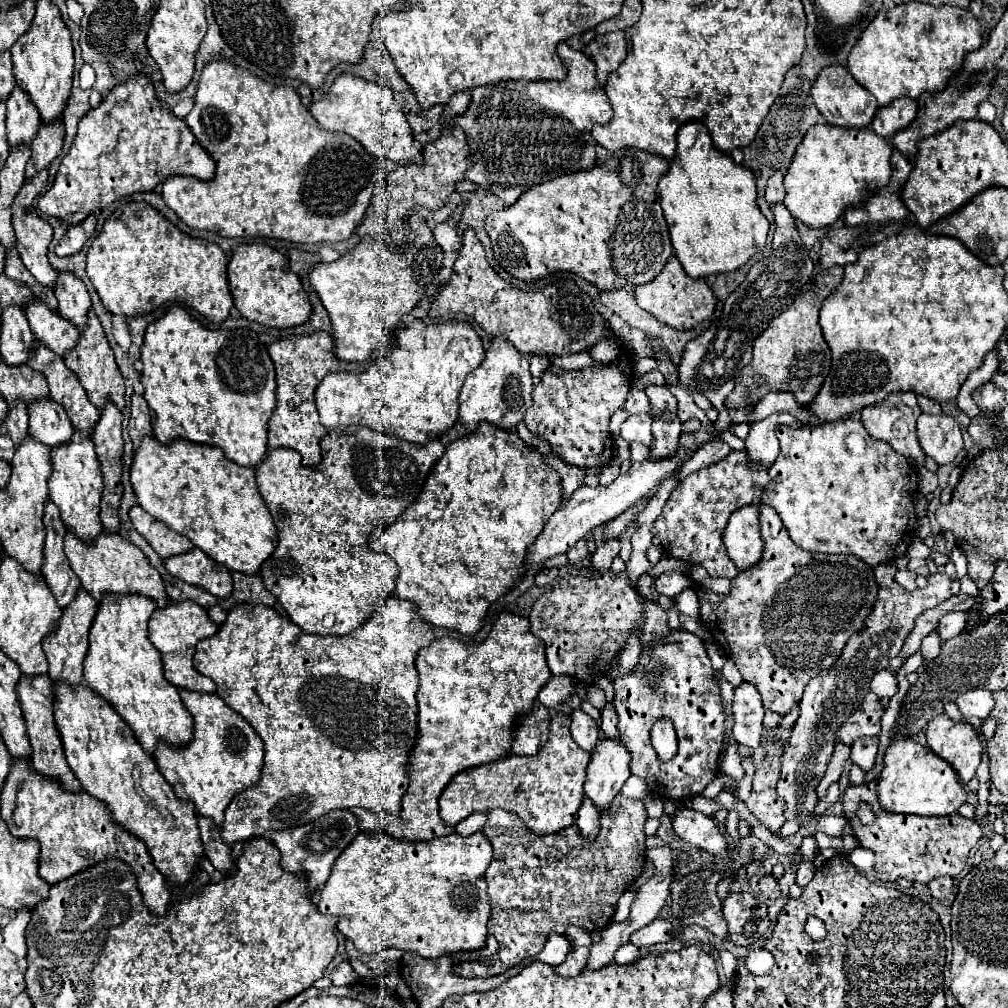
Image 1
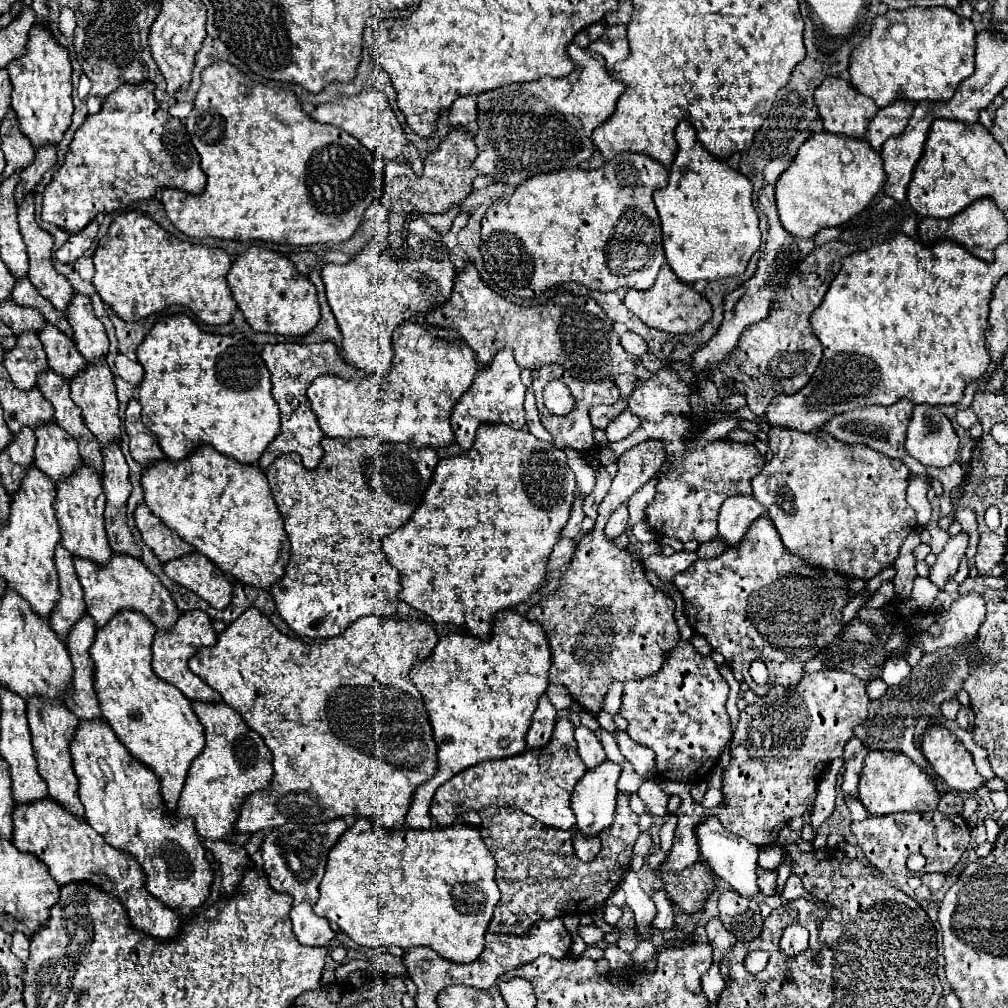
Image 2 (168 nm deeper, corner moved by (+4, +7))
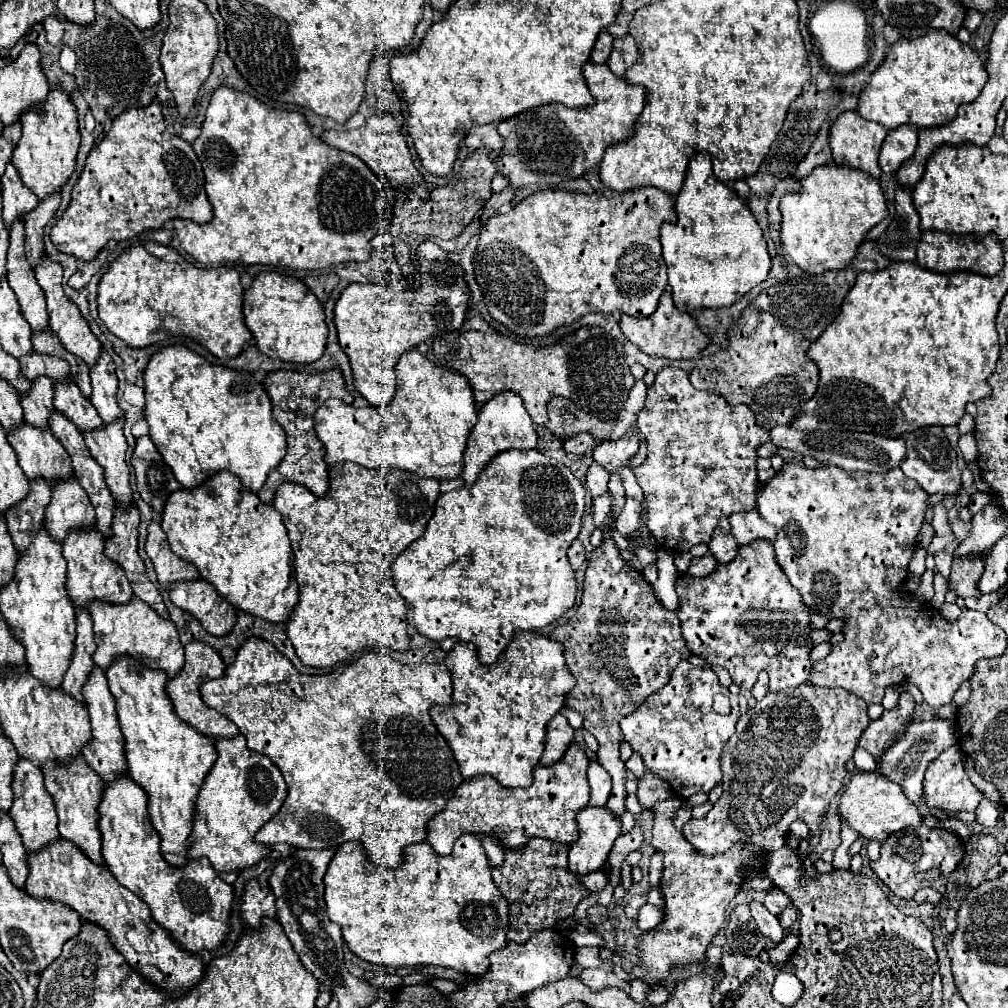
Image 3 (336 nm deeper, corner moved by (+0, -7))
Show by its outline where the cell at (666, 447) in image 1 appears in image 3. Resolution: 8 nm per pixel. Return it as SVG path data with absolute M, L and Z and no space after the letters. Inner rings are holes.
M603 533L603 545L589 557L581 605L567 625L553 629L551 639L563 643L565 663L577 679L565 705L583 715L583 729L599 741L599 763L613 779L607 809L621 819L627 797L627 769L619 759L619 745L623 741L619 721L641 707L651 693L667 685L671 671L691 653L685 645L677 613L659 603L651 585L621 559L609 533Z

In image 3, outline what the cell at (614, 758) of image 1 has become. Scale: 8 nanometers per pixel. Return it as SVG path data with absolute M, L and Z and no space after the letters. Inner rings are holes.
M585 807L577 815L577 825L579 839L569 849L569 871L573 875L601 871L619 837L621 821L607 807Z

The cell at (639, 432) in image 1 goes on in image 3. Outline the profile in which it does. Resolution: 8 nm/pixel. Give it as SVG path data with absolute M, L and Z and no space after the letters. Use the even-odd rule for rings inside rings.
M635 433L625 435L617 441L609 439L609 441L599 443L593 449L593 461L599 463L607 473L615 473L621 477L627 497L637 497L645 503L643 491L639 489L635 475L631 471L631 465L629 465L629 459L637 453L637 449L639 449L639 437Z

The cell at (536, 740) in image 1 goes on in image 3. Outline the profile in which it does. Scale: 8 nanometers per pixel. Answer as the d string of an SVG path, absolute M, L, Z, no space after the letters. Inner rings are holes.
M555 715L551 723L547 725L547 743L545 743L545 753L541 757L541 765L553 765L557 763L569 745L573 743L573 733L575 729L567 723L563 715Z

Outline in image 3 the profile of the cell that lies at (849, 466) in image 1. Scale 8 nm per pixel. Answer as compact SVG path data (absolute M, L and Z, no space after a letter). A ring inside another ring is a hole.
M795 461L783 465L781 473L765 483L757 495L757 511L767 523L779 529L773 545L777 563L813 613L827 615L829 619L845 619L841 629L845 635L843 641L835 643L831 653L813 665L809 681L821 687L843 687L865 703L881 703L887 687L911 683L931 707L951 703L959 685L973 675L975 663L983 657L1003 655L1007 643L1005 633L985 613L967 609L957 621L949 623L930 603L900 595L899 587L907 581L907 567L927 511L927 495L899 467L887 473L851 473L829 465L819 469L807 469Z

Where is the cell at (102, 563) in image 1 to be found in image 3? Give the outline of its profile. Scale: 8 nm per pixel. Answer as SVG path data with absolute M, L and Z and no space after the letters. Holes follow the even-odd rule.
M133 597L131 603L127 605L109 605L103 601L95 601L91 603L89 613L93 617L93 631L97 643L97 651L93 655L95 665L103 667L105 673L117 657L133 657L143 667L163 671L169 677L175 677L183 669L185 659L183 659L183 645L179 641L177 627L171 621L159 617L139 597Z

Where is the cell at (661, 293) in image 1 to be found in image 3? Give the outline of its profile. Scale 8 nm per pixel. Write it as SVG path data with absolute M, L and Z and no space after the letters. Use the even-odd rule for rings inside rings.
M665 291L659 299L659 307L651 317L645 319L635 319L629 315L621 315L619 327L623 331L623 335L637 345L643 353L651 355L651 357L665 357L665 359L693 359L697 357L705 347L707 347L707 337L703 335L703 331L697 327L695 319L687 313L681 313L675 305L673 305L673 297L669 291Z

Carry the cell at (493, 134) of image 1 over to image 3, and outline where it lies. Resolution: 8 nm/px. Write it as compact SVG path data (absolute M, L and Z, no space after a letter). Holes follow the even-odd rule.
M591 61L583 65L583 75L589 89L593 89L593 107L571 109L553 103L497 123L497 131L505 139L497 169L509 177L511 185L561 185L569 177L581 177L599 165L607 147L633 137L633 125L645 105L645 87L631 85L623 77L613 75L607 65Z

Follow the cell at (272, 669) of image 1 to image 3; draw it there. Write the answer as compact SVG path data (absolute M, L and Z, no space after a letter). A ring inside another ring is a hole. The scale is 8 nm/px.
M247 639L247 643L243 643L243 647L239 647L235 663L231 663L225 669L225 675L221 679L207 681L201 685L201 697L203 697L205 705L215 709L217 713L225 715L227 719L231 719L239 727L241 735L247 739L247 747L251 751L267 755L281 769L281 773L285 777L287 799L285 799L281 811L259 829L259 833L255 835L257 843L265 843L265 845L287 843L287 845L301 847L301 849L337 849L341 843L359 841L365 847L367 857L377 867L391 867L391 869L395 869L403 863L403 851L407 845L421 843L425 839L427 821L433 815L437 815L439 811L443 811L443 807L447 805L451 795L455 795L455 789L463 783L463 775L457 767L453 753L449 751L445 739L439 735L437 727L431 723L431 717L429 717L429 709L433 705L449 705L451 703L451 693L453 693L451 675L449 675L445 665L435 665L435 663L403 665L403 663L399 663L383 653L369 651L363 657L359 657L355 661L355 665L341 667L341 669L331 671L327 675L301 675L299 671L295 671L295 667L291 665L291 661L287 657L283 657L275 647L271 647L271 643L267 643L263 639Z

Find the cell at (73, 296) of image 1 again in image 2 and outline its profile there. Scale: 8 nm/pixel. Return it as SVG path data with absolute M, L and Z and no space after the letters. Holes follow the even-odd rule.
M75 293L71 305L67 305L67 321L73 327L73 341L87 361L95 361L107 355L109 339L105 335L103 323L95 317L91 299L87 295Z

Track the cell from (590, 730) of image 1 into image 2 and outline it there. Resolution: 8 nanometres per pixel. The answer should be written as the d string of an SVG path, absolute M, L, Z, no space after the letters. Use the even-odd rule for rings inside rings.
M577 725L575 727L575 741L579 747L579 755L583 759L583 763L591 769L597 767L603 759L605 759L605 751L601 741L595 737L595 733L591 729L587 729L585 725Z

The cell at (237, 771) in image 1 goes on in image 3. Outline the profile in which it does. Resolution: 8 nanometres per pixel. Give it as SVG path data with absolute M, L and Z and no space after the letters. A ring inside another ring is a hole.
M243 735L215 741L215 747L217 761L207 775L197 799L199 815L195 815L189 857L207 857L217 873L241 871L253 867L269 853L267 845L255 843L255 833L279 811L283 805L283 791L287 795L287 787L275 763L269 757L251 751Z

